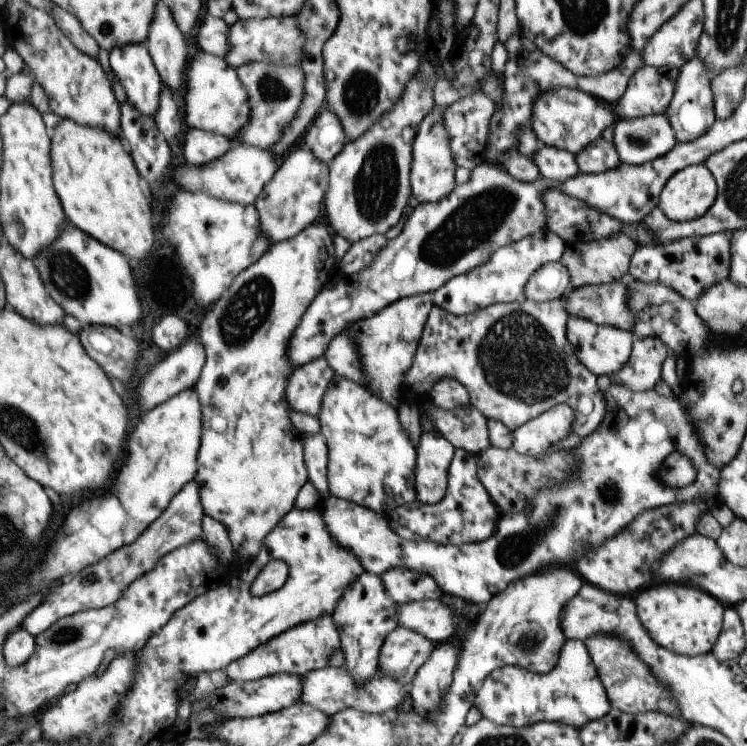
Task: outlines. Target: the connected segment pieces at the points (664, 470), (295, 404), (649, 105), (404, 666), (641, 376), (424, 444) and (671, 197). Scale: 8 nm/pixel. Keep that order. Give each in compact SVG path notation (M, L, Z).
M672 450L659 464L657 476L669 488L683 488L695 480L695 468L681 452Z
M323 357L315 358L291 370L285 382L285 398L295 412L317 416L321 396L334 372Z
M643 65L629 78L629 84L614 104L620 118L637 118L664 114L674 91L678 68Z
M395 627L385 636L379 648L378 669L409 686L421 664L429 658L434 645L417 632Z
M651 336L647 338L634 338L631 352L627 362L617 372L608 376L610 382L617 382L627 386L631 392L643 392L653 389L653 386L659 382L661 366L669 355L669 350L663 346L659 338Z
M435 430L421 431L417 442L413 488L421 504L441 502L447 490L447 473L454 446Z
M701 163L672 174L661 189L656 206L673 222L690 221L703 216L715 197L713 176Z

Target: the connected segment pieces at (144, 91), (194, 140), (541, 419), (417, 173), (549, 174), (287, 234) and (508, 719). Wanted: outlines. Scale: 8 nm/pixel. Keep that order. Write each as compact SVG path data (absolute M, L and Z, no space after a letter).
M145 44L115 46L108 52L108 62L117 82L123 86L129 104L133 104L139 114L153 116L162 82Z
M188 128L183 136L183 144L180 149L184 162L197 167L217 160L221 154L225 154L229 150L231 145L232 142L221 134Z
M559 403L512 431L512 448L523 455L545 452L571 434L573 410Z
M432 108L429 114L423 118L416 130L411 145L411 162L409 171L409 184L411 195L420 203L433 203L447 196L453 187L454 170L453 156L449 152L449 138L445 132L445 126L441 122L443 108Z
M539 144L531 160L539 171L539 177L545 177L554 184L563 182L579 173L574 155L567 150L553 148L553 146Z
M300 143L295 146L279 159L276 172L252 204L259 215L259 230L269 240L269 245L289 240L308 224L322 219L322 202L328 186L328 164L319 162Z
M566 639L559 650L555 666L545 674L535 674L519 668L519 666L501 666L494 669L483 678L479 690L473 698L473 705L480 713L481 719L487 719L494 722L497 726L529 726L532 723L541 721L557 722L573 726L580 729L588 722L597 720L609 712L610 704L607 700L603 685L597 674L597 669L593 666L587 648L583 642L577 639Z

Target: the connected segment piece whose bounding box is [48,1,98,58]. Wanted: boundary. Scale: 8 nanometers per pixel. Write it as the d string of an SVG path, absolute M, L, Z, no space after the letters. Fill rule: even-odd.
M52 1L48 15L53 19L55 26L63 33L63 36L66 36L77 50L91 56L91 58L96 58L98 44L81 28L75 16L65 12Z

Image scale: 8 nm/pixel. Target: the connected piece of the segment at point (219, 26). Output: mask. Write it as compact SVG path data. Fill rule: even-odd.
M205 12L197 26L197 48L207 54L224 59L227 50L229 50L227 28L228 25L225 24L222 18L213 18L211 14Z

